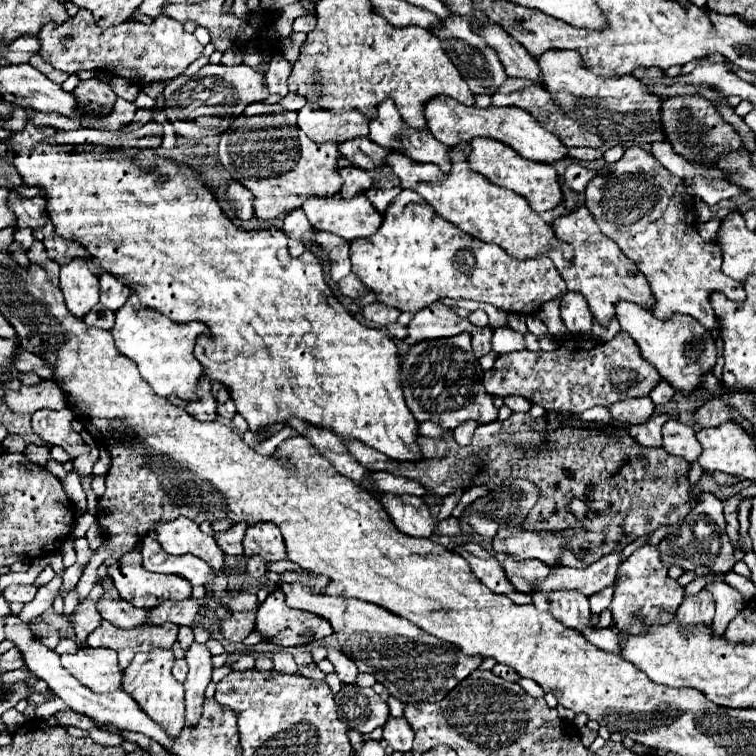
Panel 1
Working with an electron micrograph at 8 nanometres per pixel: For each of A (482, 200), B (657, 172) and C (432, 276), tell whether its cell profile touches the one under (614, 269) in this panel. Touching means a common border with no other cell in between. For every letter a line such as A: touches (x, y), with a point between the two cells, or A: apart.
A: touches (554, 233)
B: touches (623, 254)
C: touches (559, 272)

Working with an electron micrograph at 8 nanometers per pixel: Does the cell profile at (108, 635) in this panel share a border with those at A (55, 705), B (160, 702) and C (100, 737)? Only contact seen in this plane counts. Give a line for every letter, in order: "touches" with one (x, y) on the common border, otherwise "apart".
A: apart
B: touches (145, 652)
C: apart

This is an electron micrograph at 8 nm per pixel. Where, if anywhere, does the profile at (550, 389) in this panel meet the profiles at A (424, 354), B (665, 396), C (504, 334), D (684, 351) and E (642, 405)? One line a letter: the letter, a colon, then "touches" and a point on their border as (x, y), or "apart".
A: touches (484, 386)
B: touches (654, 387)
C: touches (510, 353)
D: touches (641, 354)
E: touches (628, 398)

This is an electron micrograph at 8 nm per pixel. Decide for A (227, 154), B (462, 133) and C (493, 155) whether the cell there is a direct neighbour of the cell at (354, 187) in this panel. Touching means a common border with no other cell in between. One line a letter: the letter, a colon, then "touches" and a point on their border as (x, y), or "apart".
A: touches (341, 179)
B: apart
C: apart

